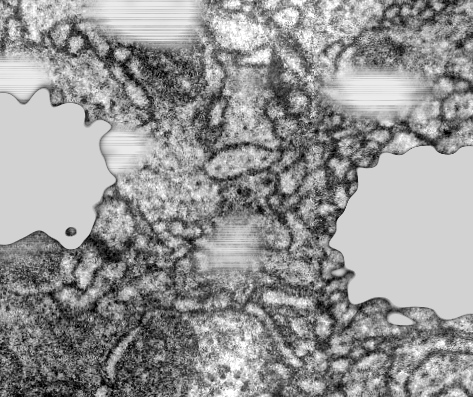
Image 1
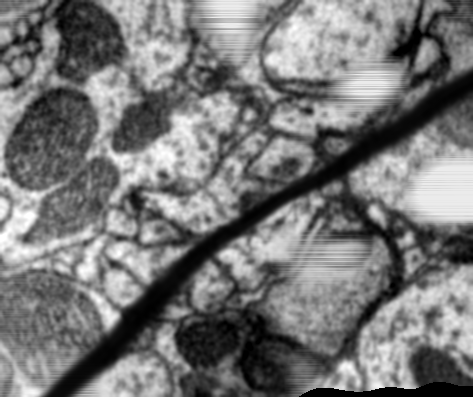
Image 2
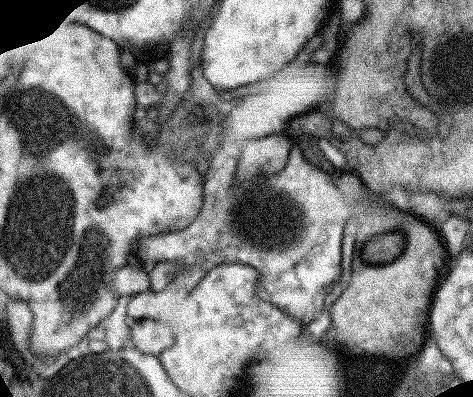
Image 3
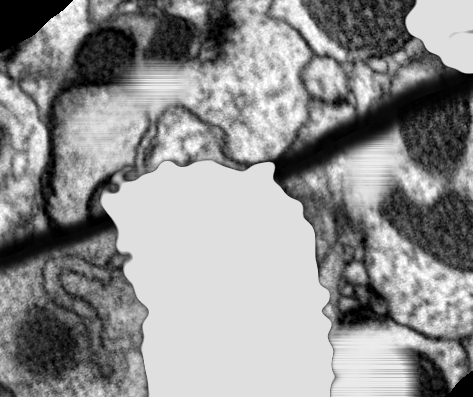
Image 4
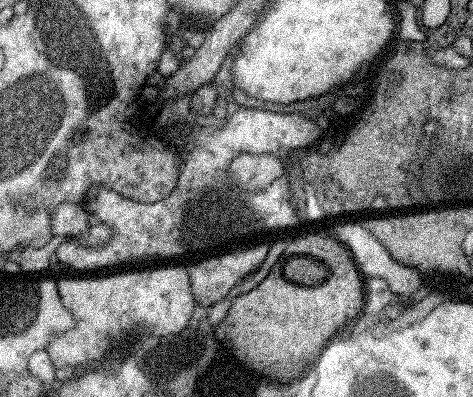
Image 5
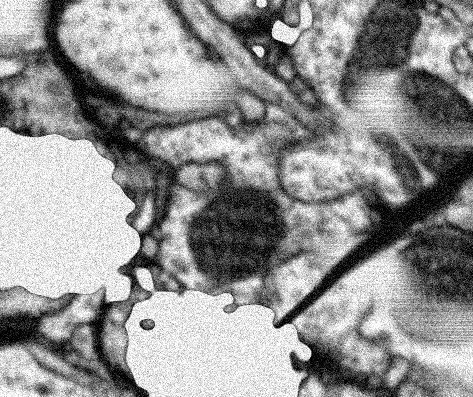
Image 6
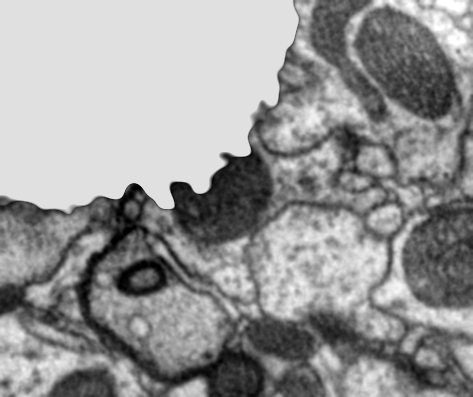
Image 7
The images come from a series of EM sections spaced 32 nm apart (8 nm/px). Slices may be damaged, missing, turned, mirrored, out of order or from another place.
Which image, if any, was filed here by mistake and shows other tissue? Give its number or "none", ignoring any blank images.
1

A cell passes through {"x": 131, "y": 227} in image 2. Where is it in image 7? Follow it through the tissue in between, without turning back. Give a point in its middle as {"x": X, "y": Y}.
{"x": 375, "y": 159}

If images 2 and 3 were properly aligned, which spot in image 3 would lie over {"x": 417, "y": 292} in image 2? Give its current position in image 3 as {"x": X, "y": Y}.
{"x": 470, "y": 261}

